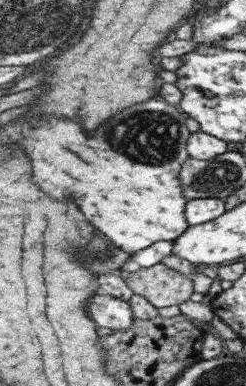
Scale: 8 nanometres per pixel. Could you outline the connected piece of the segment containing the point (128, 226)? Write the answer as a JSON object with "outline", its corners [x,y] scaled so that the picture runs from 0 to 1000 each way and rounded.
{"outline":[[[634,254],[484,293],[459,313],[435,313],[411,334],[394,334],[386,355],[354,355],[337,345],[337,324],[297,308],[199,319],[159,329],[159,339],[118,339],[126,370],[142,365],[142,391],[126,391],[142,459],[159,479],[224,516],[297,505],[346,562],[524,655],[585,648],[626,630],[707,624],[772,585],[760,554],[768,516],[752,508],[732,459],[744,427],[776,404],[764,365],[780,345],[760,334],[760,303],[728,277]]]}

